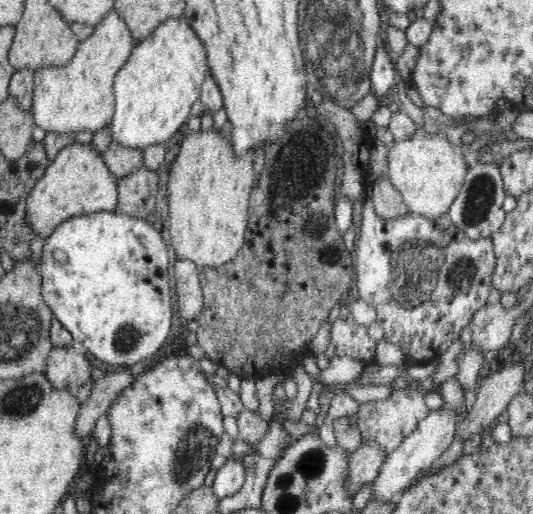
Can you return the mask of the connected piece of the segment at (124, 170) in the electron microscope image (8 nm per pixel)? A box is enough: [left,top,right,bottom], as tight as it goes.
[104,139,144,180]

